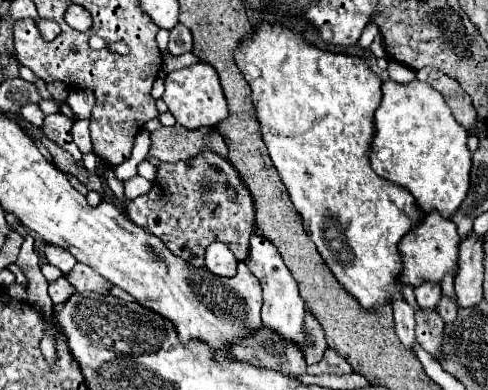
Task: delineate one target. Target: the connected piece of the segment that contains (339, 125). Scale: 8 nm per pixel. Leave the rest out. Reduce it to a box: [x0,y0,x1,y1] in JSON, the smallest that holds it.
[235,25,421,309]

